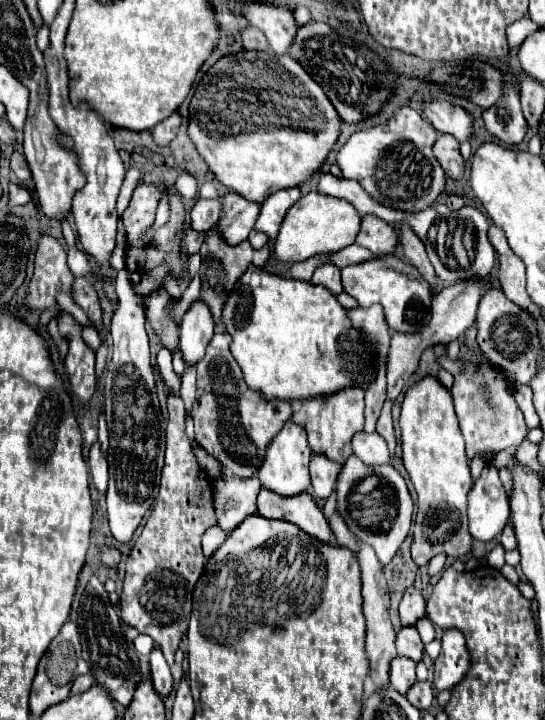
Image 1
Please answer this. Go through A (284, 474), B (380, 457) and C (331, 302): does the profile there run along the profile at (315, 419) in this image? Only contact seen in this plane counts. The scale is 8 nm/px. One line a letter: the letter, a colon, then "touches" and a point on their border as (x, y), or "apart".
A: touches (305, 433)
B: touches (351, 440)
C: touches (334, 393)

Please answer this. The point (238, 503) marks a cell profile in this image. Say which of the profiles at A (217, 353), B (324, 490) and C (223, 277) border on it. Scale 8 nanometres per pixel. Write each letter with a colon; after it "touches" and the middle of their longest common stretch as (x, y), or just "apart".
A: touches (239, 477)
B: apart
C: apart

